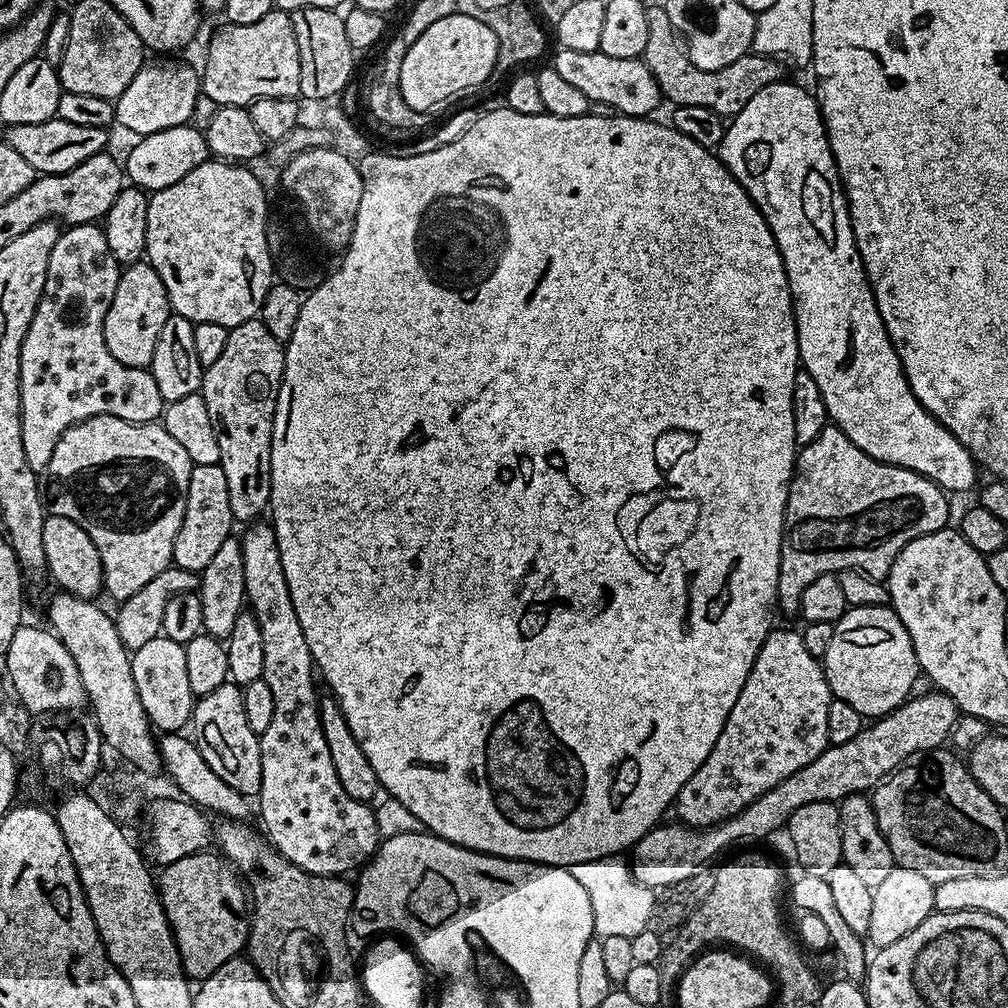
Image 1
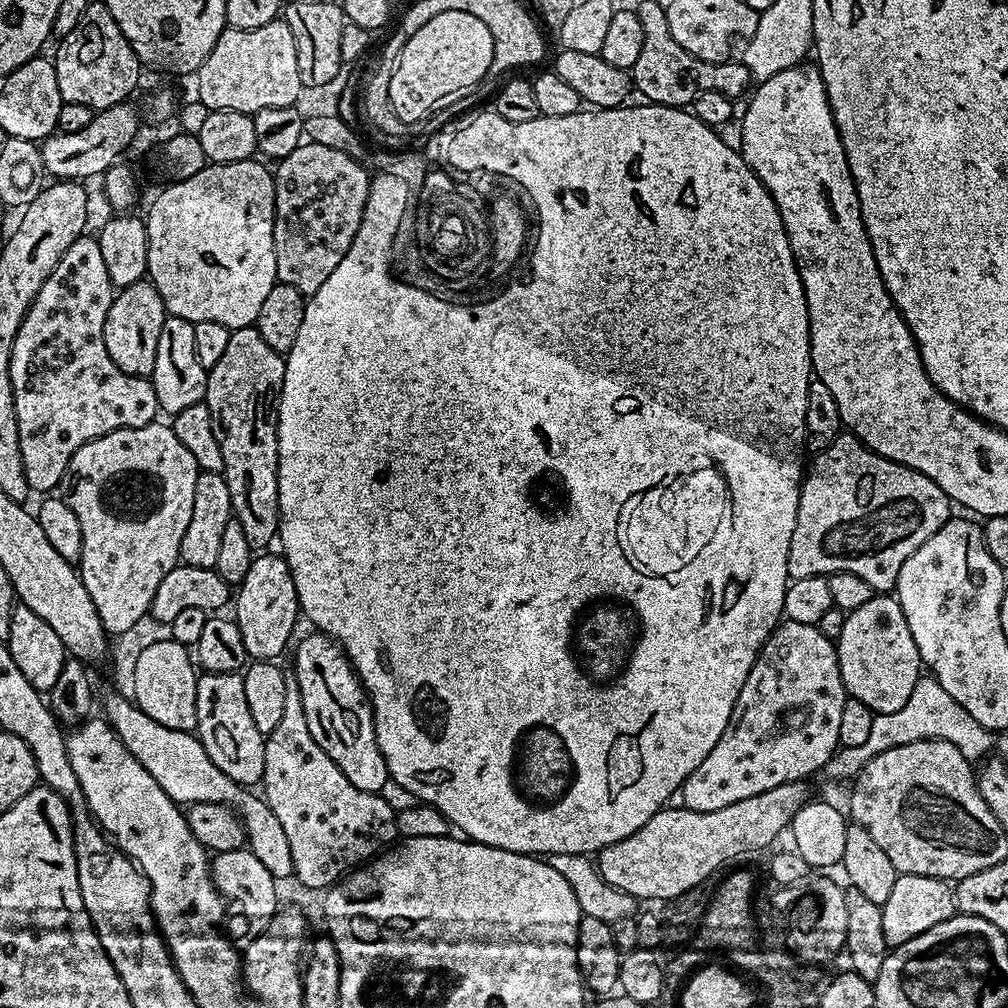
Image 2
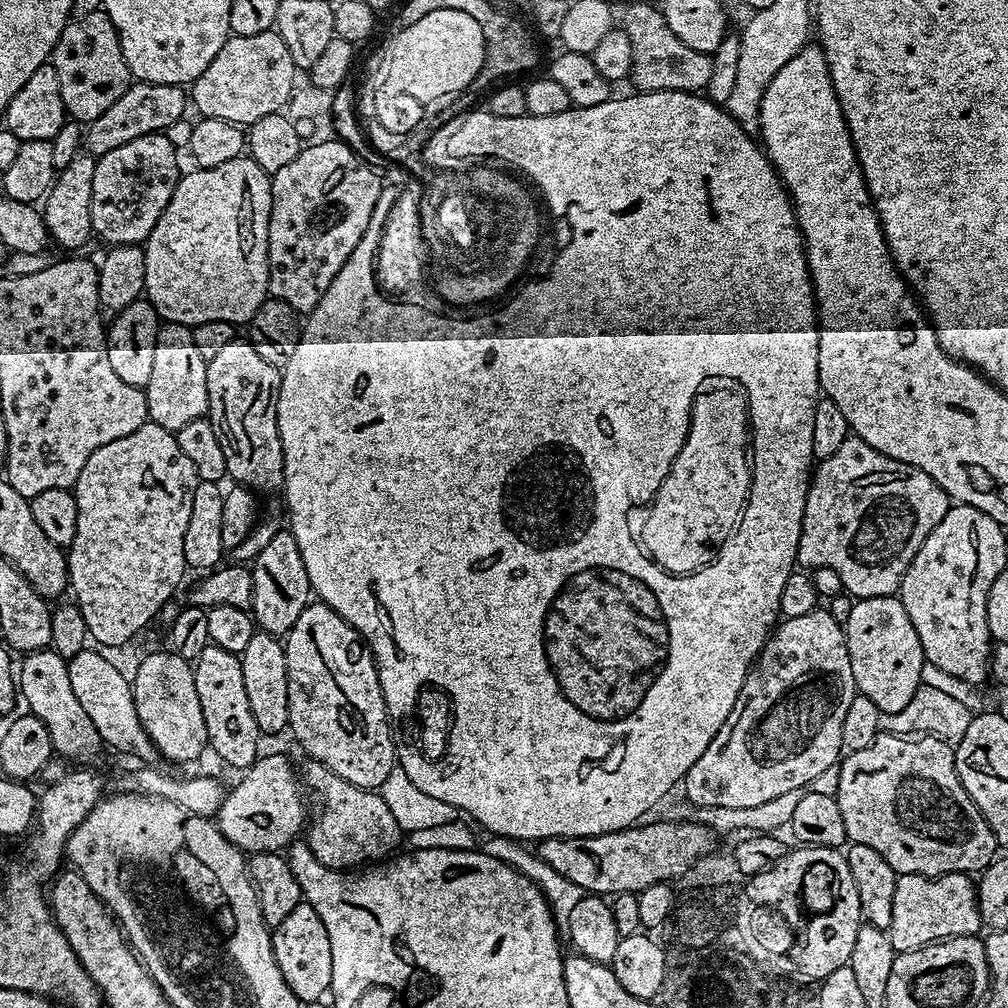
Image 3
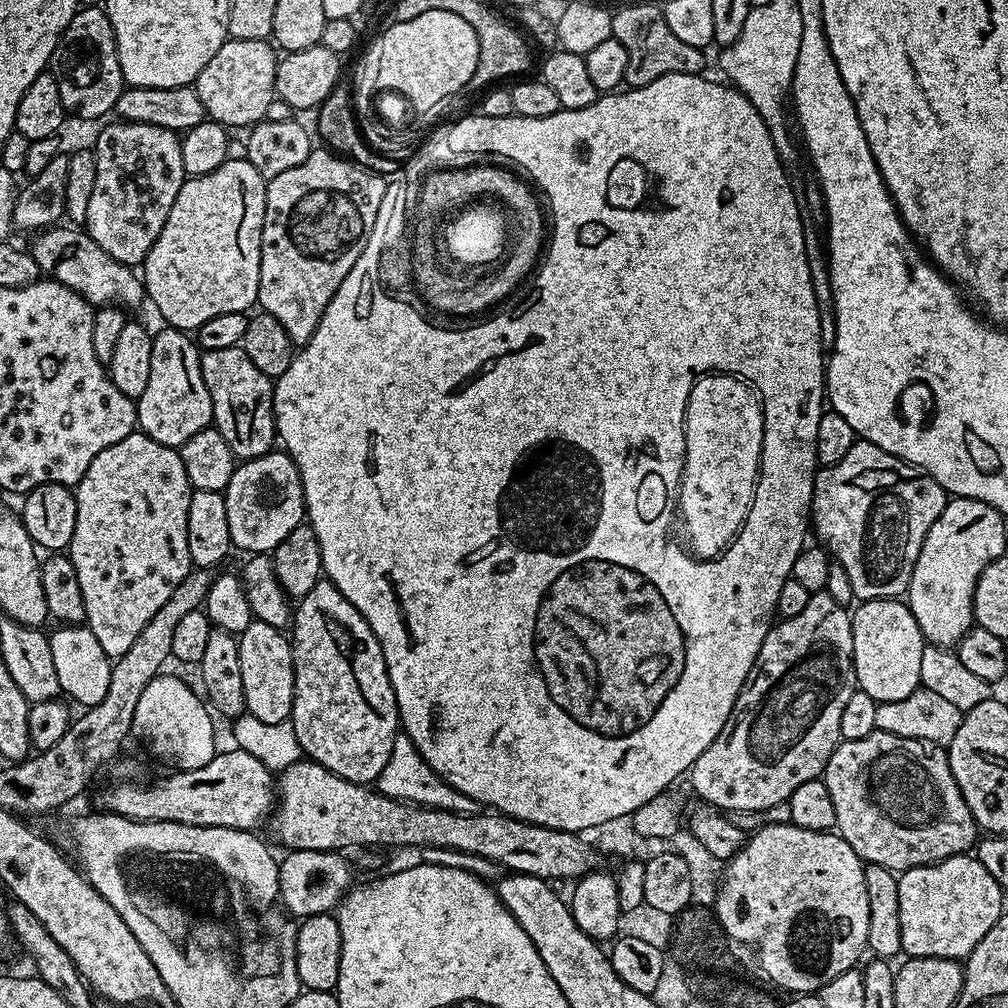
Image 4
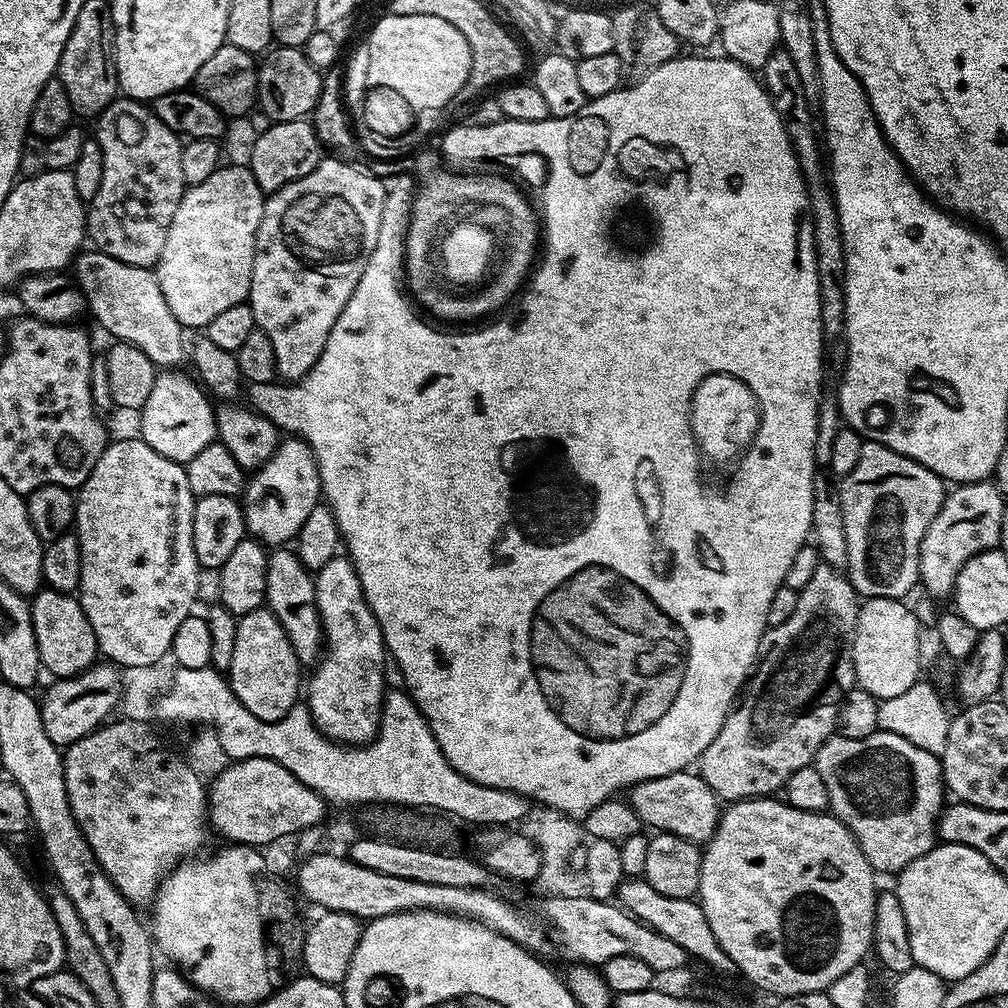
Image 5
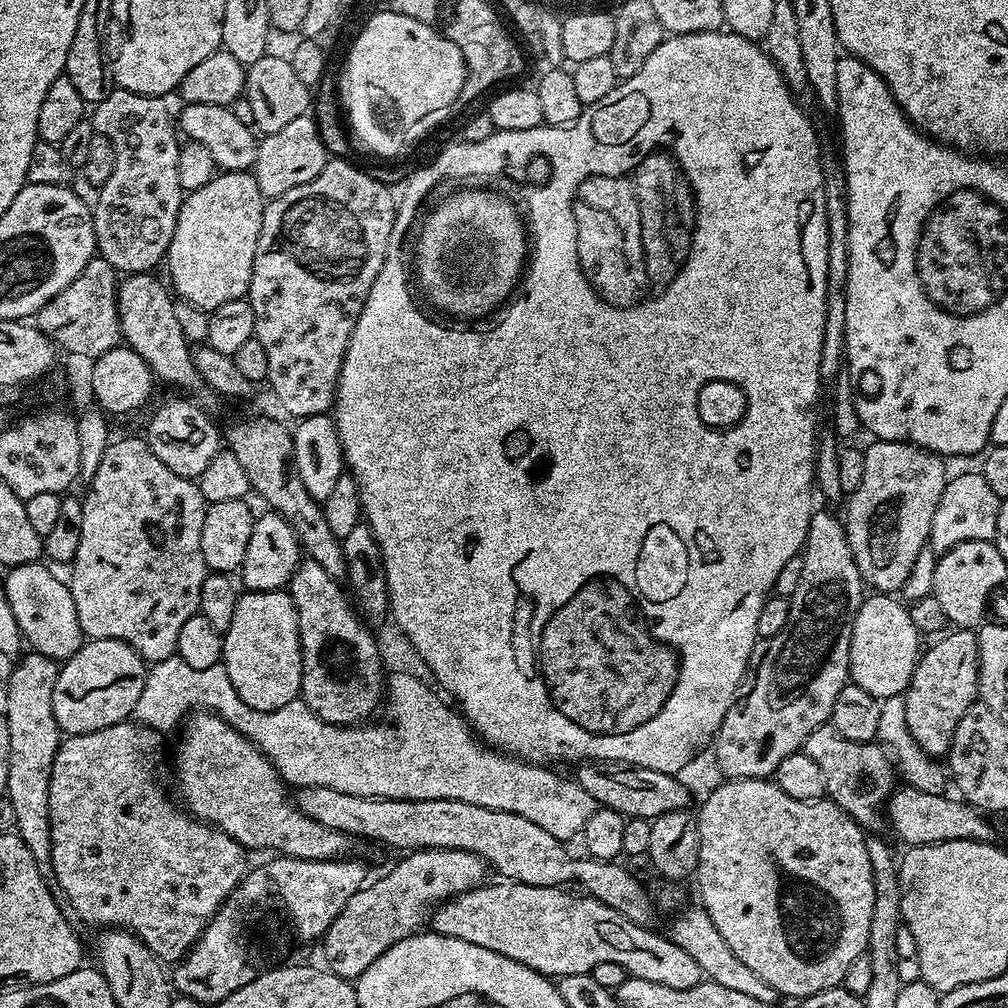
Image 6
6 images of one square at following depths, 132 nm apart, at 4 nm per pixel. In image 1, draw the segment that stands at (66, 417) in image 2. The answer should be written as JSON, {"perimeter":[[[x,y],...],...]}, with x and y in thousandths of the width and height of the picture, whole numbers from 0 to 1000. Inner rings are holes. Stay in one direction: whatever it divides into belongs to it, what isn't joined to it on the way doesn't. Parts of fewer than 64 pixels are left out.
{"perimeter":[[[88,220],[85,222],[70,223],[70,225],[63,229],[61,229],[57,233],[56,243],[50,252],[50,260],[48,261],[48,274],[44,277],[44,292],[40,296],[40,301],[36,303],[36,310],[32,313],[32,318],[28,324],[27,331],[24,332],[24,342],[20,345],[20,418],[22,419],[22,442],[26,446],[26,458],[38,470],[43,469],[43,464],[48,459],[53,459],[56,451],[56,438],[60,436],[61,431],[66,425],[71,424],[71,422],[79,420],[80,417],[87,417],[90,413],[112,413],[113,415],[121,415],[125,419],[133,419],[134,421],[150,421],[160,416],[165,400],[157,387],[157,379],[153,379],[151,370],[147,365],[130,365],[129,363],[125,363],[121,359],[117,359],[117,355],[113,355],[113,351],[109,351],[109,347],[105,347],[103,316],[105,315],[105,308],[109,308],[109,300],[113,296],[113,288],[117,284],[117,276],[119,275],[121,266],[113,256],[113,252],[109,252],[109,244],[105,240],[105,232],[102,225]]]}

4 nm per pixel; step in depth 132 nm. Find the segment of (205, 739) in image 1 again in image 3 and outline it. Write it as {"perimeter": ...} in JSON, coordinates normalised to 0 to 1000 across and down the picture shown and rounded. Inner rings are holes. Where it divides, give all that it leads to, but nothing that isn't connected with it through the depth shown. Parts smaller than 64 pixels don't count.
{"perimeter":[[[207,637],[204,645],[196,649],[190,664],[192,681],[196,681],[196,696],[200,696],[200,708],[204,712],[204,728],[209,745],[214,745],[230,762],[241,764],[248,761],[255,750],[259,749],[258,733],[260,727],[256,716],[252,716],[252,708],[248,708],[248,695],[244,693],[244,677],[240,677],[240,657],[237,650],[228,645],[220,645],[220,641]]]}

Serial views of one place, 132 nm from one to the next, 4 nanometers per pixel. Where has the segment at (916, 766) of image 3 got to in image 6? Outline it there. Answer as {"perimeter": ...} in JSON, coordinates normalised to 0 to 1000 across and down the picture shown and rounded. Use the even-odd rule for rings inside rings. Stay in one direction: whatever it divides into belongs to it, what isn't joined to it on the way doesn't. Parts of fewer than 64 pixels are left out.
{"perimeter":[[[824,717],[816,718],[804,732],[800,732],[796,743],[808,756],[812,756],[812,761],[815,763],[815,772],[819,772],[819,790],[835,803],[843,812],[849,814],[858,823],[869,823],[879,810],[879,799],[885,793],[885,787],[891,781],[891,762],[887,757],[886,751],[872,737],[862,736],[843,736],[829,727],[829,723]]]}

